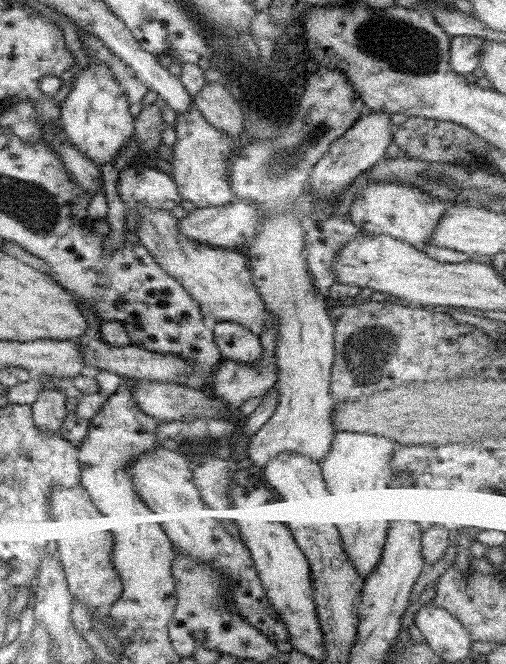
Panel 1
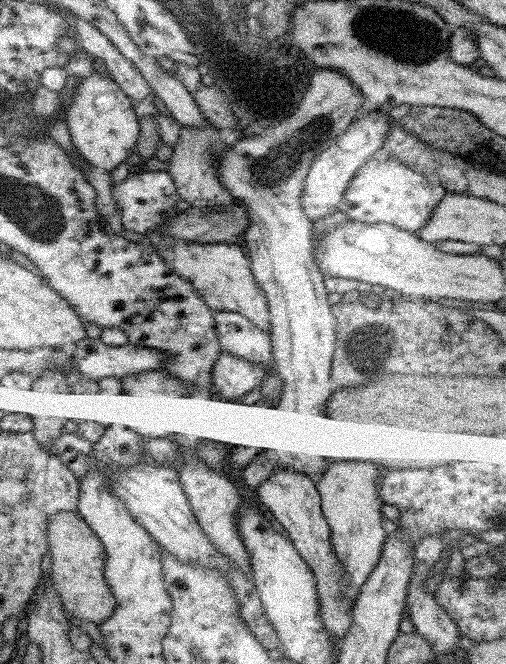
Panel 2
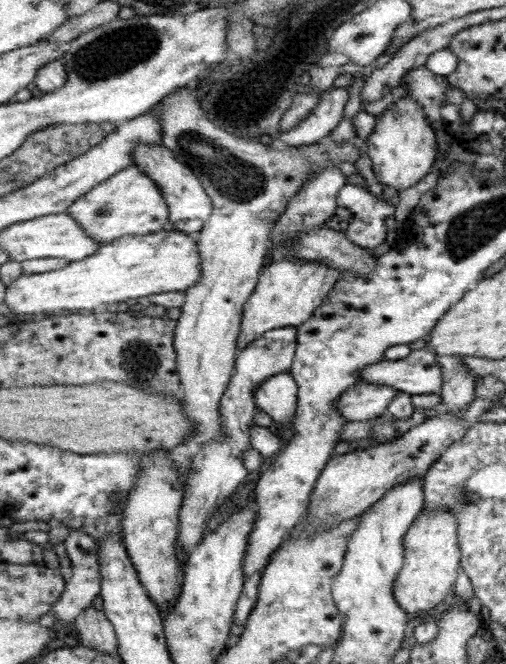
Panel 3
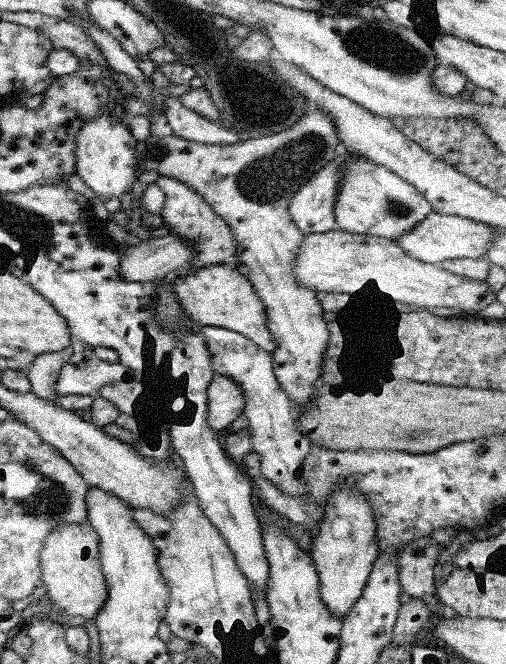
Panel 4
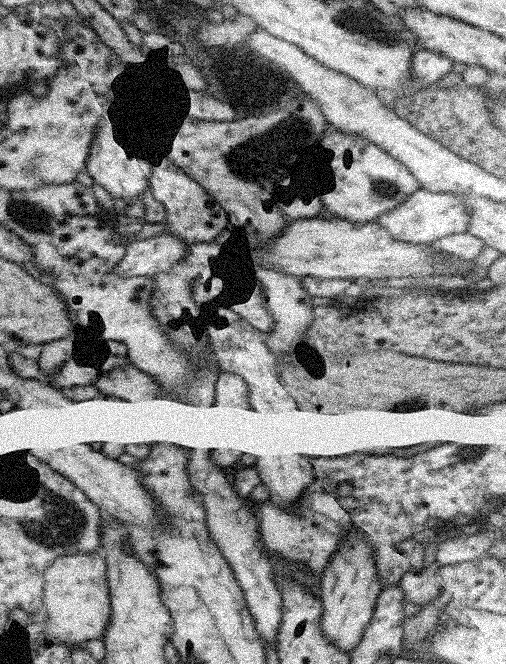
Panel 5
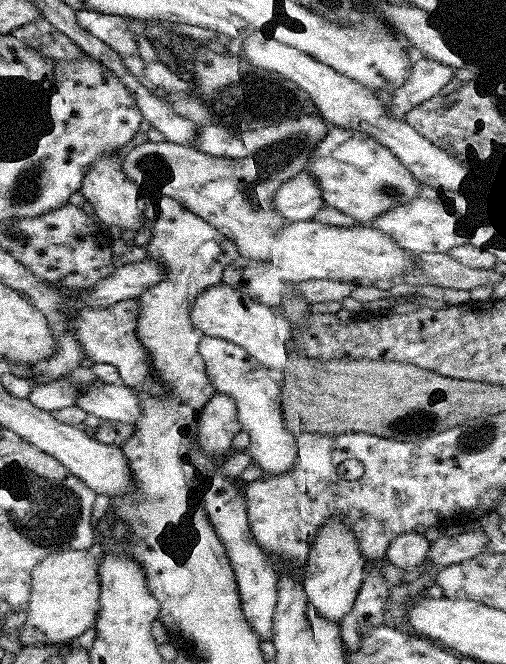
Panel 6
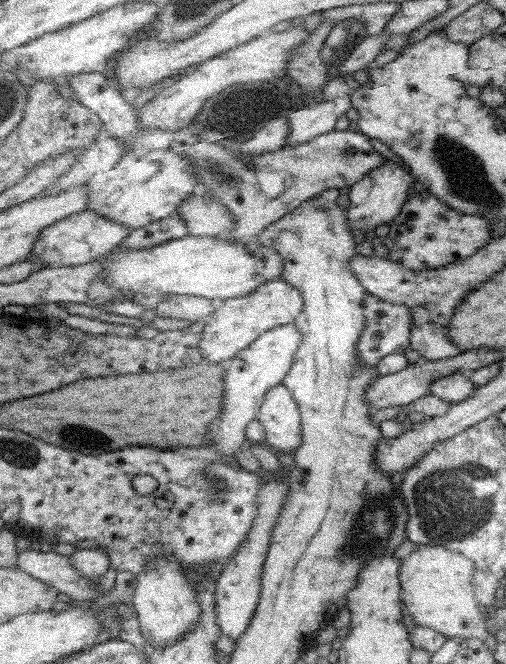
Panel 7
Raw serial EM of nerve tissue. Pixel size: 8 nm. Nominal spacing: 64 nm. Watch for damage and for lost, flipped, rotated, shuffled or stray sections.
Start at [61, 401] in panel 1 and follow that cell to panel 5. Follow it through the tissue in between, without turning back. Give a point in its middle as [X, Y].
[53, 355]

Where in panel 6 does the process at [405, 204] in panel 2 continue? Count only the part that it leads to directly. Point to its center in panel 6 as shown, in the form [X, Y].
[355, 174]

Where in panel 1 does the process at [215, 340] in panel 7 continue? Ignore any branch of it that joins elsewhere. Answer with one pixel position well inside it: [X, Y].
[219, 280]

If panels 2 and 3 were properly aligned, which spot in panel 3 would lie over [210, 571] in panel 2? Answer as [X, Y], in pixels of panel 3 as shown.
[292, 553]

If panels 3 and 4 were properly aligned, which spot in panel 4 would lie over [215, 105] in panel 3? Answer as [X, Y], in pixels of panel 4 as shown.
[290, 105]

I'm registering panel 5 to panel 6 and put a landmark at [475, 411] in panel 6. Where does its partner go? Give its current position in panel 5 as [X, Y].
[468, 397]

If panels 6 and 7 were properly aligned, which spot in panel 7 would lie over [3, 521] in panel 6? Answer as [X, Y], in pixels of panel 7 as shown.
[494, 511]

